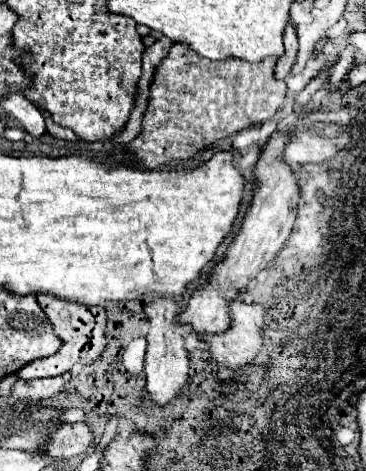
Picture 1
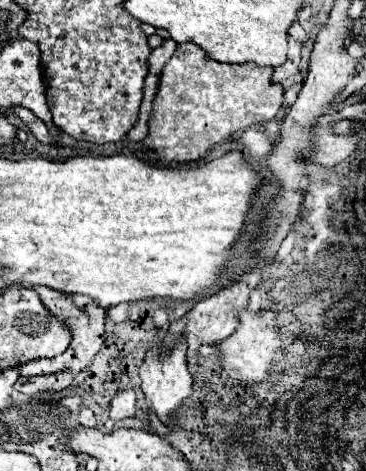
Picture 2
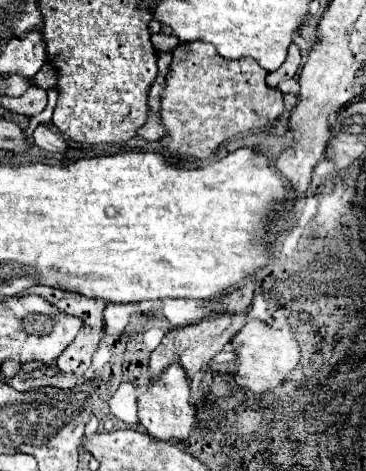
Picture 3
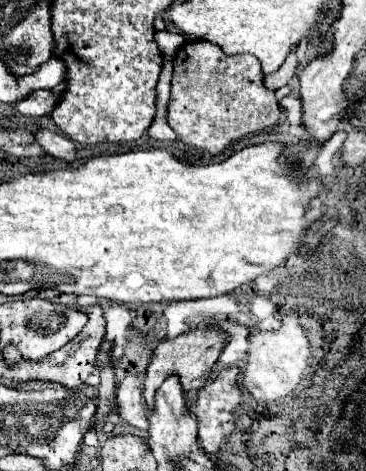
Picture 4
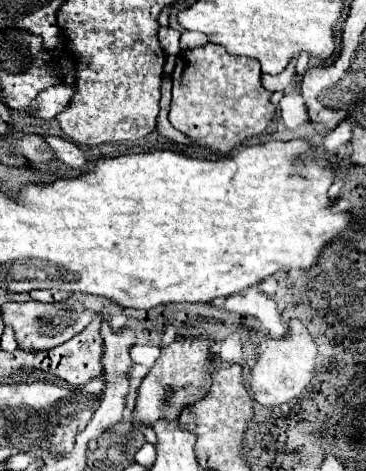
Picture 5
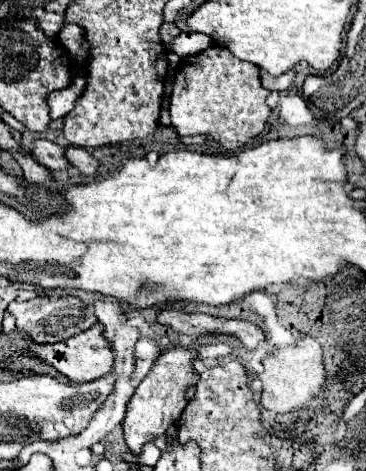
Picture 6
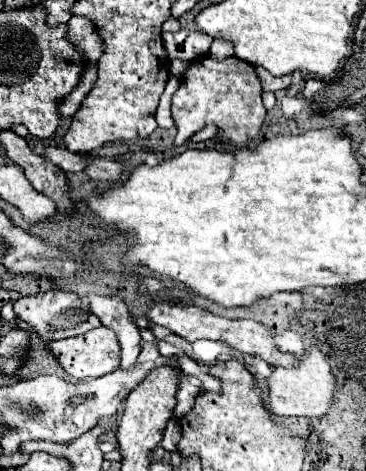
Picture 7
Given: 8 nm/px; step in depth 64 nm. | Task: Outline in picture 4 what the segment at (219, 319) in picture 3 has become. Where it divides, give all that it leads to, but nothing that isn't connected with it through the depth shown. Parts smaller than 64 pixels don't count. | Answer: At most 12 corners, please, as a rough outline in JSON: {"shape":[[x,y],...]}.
{"shape":[[188,330],[160,342],[144,380],[144,404],[172,374],[184,394],[204,388],[222,330]]}

